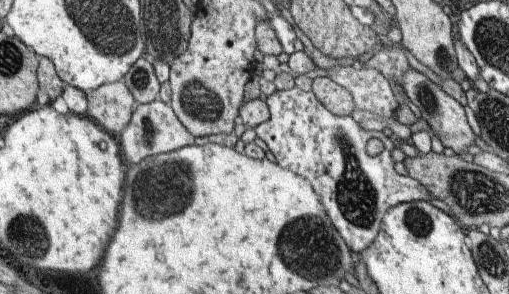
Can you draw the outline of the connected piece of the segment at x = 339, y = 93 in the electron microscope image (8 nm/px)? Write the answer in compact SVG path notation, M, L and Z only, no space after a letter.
M328 77L314 79L311 91L337 116L350 116L356 109L351 91L346 90Z

